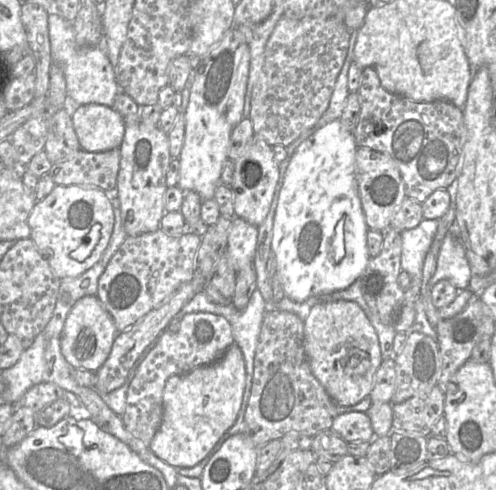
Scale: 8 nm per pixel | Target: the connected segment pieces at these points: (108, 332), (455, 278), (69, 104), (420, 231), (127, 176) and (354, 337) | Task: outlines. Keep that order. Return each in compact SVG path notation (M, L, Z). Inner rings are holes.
M84 296L74 304L65 320L60 339L61 353L76 369L97 372L109 357L117 333L111 315L97 296Z
M447 233L441 244L434 275L429 286L446 279L457 290L468 289L472 273L466 258L465 249L459 238Z
M48 13L48 32L52 60L61 66L66 81L67 96L63 109L71 116L77 106L84 104L112 108L114 98L121 90L108 55L98 47L80 46L76 41L72 21L58 14Z
M422 219L416 227L401 232L401 270L407 272L411 278L421 273L437 226L437 219Z
M139 118L138 125L126 126L119 152L120 167L116 192L125 232L130 237L154 232L159 229L159 223L165 213L166 172L172 159L168 134L158 128L148 129Z
M339 300L334 302L315 304L310 310L308 317L304 320L304 349L313 375L323 385L327 393L338 406L352 406L364 398L369 397L373 388L375 373L383 362L383 359L381 356L380 344L376 330L364 310L356 302Z

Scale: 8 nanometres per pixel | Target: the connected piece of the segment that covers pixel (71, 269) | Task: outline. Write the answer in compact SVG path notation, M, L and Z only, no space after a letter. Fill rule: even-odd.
M56 185L48 196L36 201L28 224L30 238L61 280L83 274L101 258L113 231L114 219L113 205L100 188Z

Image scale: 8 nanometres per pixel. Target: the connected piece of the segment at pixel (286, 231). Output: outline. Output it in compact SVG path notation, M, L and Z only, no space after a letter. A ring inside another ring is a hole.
M336 119L313 132L307 139L297 146L293 155L290 156L291 160L285 171L283 185L279 193L275 210L271 247L276 259L278 279L282 285L285 297L294 302L304 302L312 296L325 295L349 287L361 276L370 260L366 243L367 232L369 229L366 225L355 181L355 153L357 149L358 146L352 131L345 129L340 120Z

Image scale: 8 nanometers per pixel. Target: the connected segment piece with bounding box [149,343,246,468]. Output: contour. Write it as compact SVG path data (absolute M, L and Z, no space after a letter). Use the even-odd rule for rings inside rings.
M232 344L216 362L168 378L163 391L163 419L149 448L174 468L191 468L201 462L235 423L246 384L243 353Z

